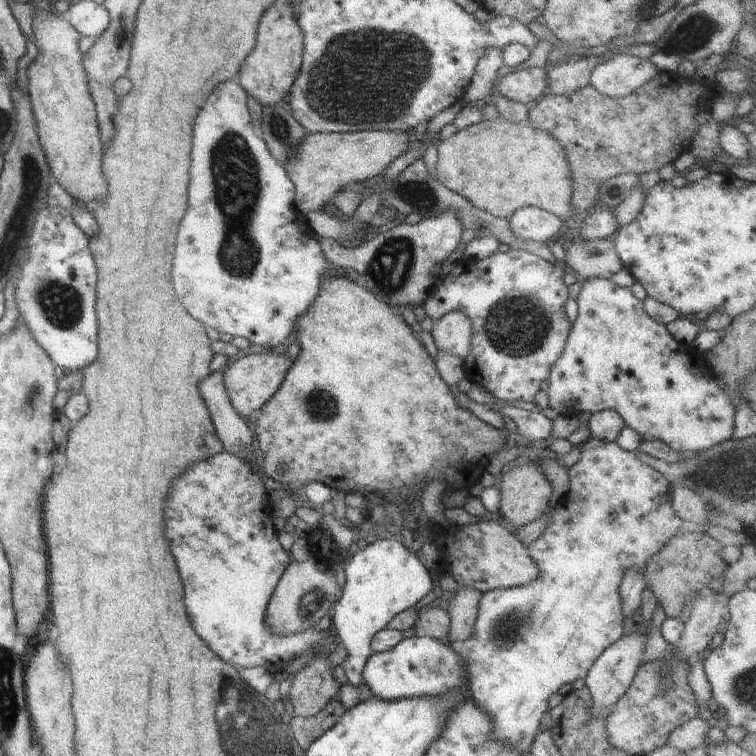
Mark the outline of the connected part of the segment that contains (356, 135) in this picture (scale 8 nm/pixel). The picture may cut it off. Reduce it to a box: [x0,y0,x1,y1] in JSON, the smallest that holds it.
[284,130,414,215]

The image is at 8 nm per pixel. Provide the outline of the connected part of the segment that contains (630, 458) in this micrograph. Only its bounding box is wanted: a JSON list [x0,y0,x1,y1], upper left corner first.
[450,438,683,755]

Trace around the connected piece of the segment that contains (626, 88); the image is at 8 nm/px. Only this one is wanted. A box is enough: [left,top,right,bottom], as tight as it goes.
[589,54,659,97]

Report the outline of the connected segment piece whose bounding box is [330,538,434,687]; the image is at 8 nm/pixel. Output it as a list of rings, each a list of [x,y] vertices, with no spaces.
[[[394,538],[372,539],[363,550],[354,549],[343,566],[346,585],[330,617],[347,652],[340,667],[344,670],[348,684],[360,687],[363,684],[364,666],[373,654],[371,642],[374,636],[386,629],[394,616],[418,604],[434,586],[424,562],[413,550]]]

